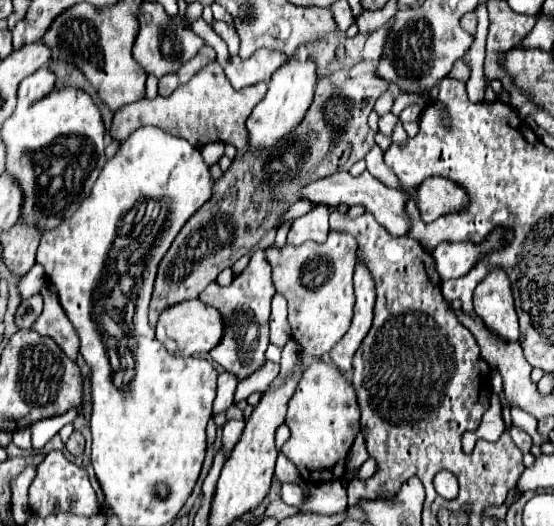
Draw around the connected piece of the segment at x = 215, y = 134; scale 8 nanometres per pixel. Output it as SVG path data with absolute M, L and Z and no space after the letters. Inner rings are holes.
M210 62L206 70L200 70L188 84L180 86L174 90L172 96L168 98L142 98L140 102L132 102L128 106L122 106L120 110L114 112L112 128L110 134L122 142L126 134L132 130L138 130L140 126L156 126L162 128L168 134L182 136L192 146L204 146L210 142L230 142L234 144L240 152L246 152L246 118L254 110L254 106L264 98L268 90L268 84L260 82L242 90L234 90L232 84L228 82L224 70L220 68L218 62Z

